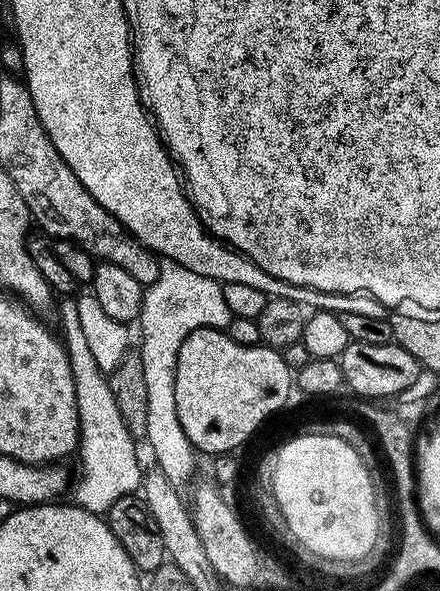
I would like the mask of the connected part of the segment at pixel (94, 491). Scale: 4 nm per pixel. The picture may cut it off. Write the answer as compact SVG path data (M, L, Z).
M72 296L61 297L56 304L57 312L71 375L74 376L75 403L78 404L79 440L76 454L80 458L83 475L80 482L73 485L73 501L92 514L103 515L120 498L135 493L141 487L144 472L137 463L137 441L126 428L107 375L99 368L87 345L79 321L77 299Z

